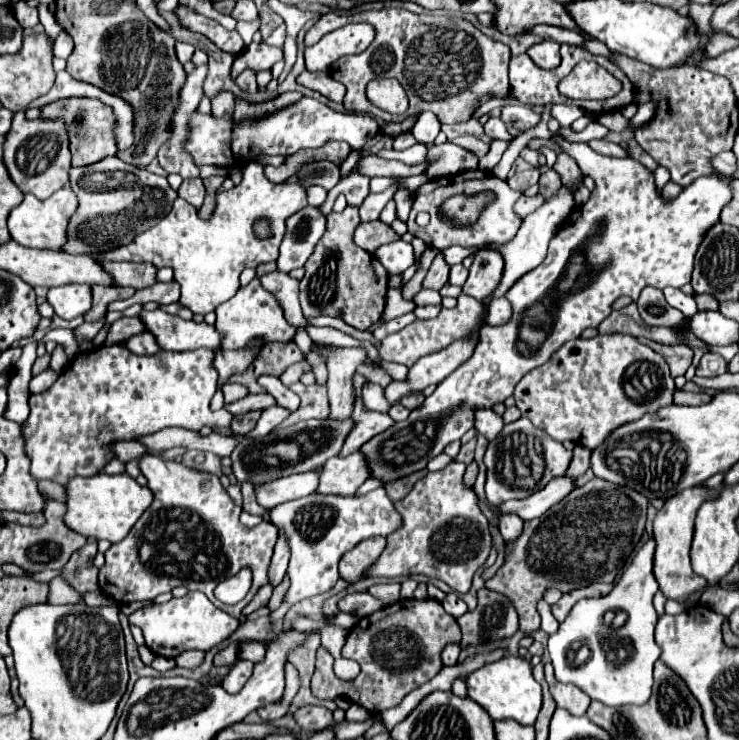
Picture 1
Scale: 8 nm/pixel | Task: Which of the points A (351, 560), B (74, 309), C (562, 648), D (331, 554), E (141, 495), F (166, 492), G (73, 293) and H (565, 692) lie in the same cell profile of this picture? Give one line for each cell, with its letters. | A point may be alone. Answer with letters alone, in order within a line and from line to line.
A
B G
C
D
E
F
H

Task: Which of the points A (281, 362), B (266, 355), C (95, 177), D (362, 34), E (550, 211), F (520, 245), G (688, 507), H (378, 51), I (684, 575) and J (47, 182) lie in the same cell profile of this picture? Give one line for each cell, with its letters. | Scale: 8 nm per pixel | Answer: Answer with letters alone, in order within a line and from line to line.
A B
C
D
E F
G I
H
J

